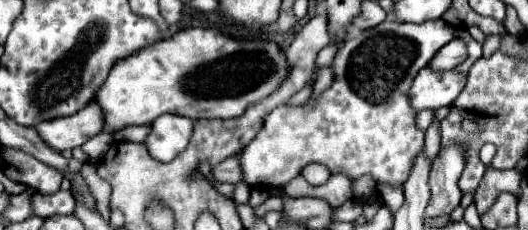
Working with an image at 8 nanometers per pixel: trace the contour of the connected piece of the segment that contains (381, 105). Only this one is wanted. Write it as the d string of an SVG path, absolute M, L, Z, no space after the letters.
M385 20L379 26L349 38L333 58L333 82L315 100L303 106L277 106L263 122L257 136L239 152L243 182L251 188L283 188L283 182L291 182L305 164L319 162L331 172L345 172L351 178L371 174L379 184L403 184L409 178L411 166L417 154L423 150L423 132L415 128L415 112L409 104L407 92L415 74L429 64L435 52L453 38L453 26L439 20L423 24L401 24Z

